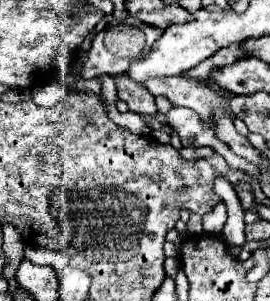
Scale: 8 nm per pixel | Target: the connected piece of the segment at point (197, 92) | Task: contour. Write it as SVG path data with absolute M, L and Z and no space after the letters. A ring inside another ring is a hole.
M166 76L162 80L148 80L146 88L154 96L164 94L172 104L192 108L202 116L202 120L208 126L212 126L212 120L210 120L212 110L226 108L226 100L214 90L212 84L190 80L186 76Z

